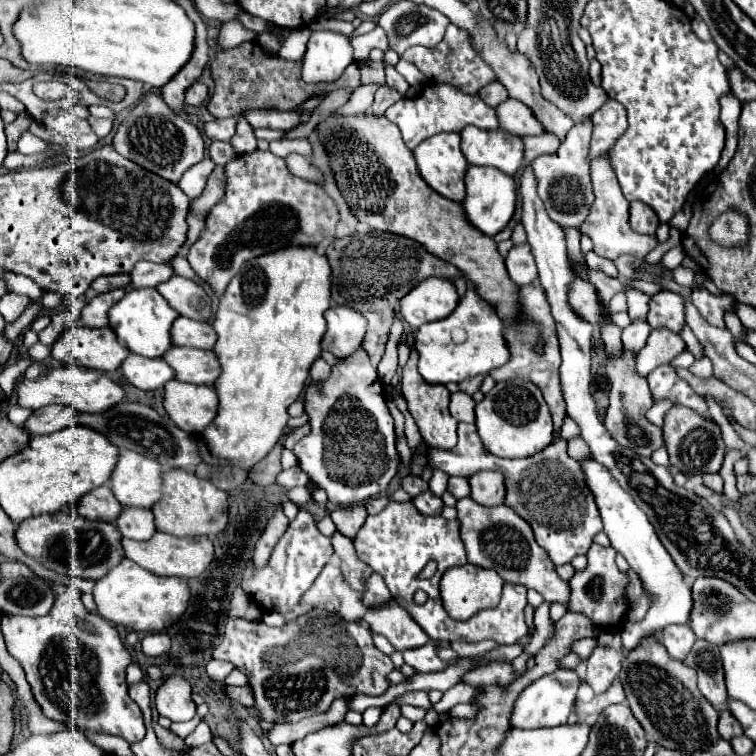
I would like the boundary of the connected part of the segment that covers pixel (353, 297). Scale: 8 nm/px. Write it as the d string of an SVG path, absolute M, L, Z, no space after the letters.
M355 233L355 237L349 235L335 239L325 253L333 269L333 305L349 305L367 319L367 341L363 341L363 349L367 351L373 367L379 365L385 353L389 327L397 315L401 297L427 277L461 277L451 263L431 255L413 239L393 233Z

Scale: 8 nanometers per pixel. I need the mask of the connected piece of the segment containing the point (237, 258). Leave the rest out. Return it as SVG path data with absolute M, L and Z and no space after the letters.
M257 149L257 151L253 151L253 153L237 155L235 159L231 159L231 161L225 165L225 179L227 179L225 195L223 195L223 199L209 211L207 223L205 223L205 231L201 233L201 237L197 239L197 243L191 245L189 255L187 255L187 259L189 259L191 267L195 269L195 273L197 273L201 279L207 279L215 293L223 293L223 291L227 289L229 281L231 281L231 279L237 275L237 271L241 269L241 265L243 265L247 259L251 259L251 257L259 257L261 253L271 253L271 251L275 251L275 249L279 249L279 247L283 249L283 247L291 247L291 245L321 245L325 239L333 239L333 237L335 237L335 225L337 225L337 221L339 221L339 211L337 211L335 201L333 201L319 185L311 185L311 181L307 183L307 181L291 175L291 173L287 171L287 167L285 167L285 161L283 161L281 157L277 157L277 155L273 155L271 151L259 151L259 149Z

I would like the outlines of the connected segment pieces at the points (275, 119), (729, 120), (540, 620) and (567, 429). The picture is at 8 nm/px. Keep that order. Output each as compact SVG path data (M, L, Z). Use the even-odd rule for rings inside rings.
M277 109L271 111L247 111L245 113L251 127L269 127L277 131L291 131L301 123L301 117L297 113L283 113Z
M727 93L721 97L721 123L725 127L725 133L727 133L727 141L725 141L725 149L723 149L723 155L721 155L721 161L719 165L729 165L729 161L733 159L733 153L735 153L735 147L737 147L737 121L739 121L739 109L741 109L741 103L737 97L733 97L733 93Z
M541 603L535 609L535 627L537 627L537 631L531 637L531 643L528 643L524 649L525 652L530 654L538 653L538 650L545 646L547 639L553 633L553 621L549 619L549 605L547 603Z
M567 417L565 419L565 423L563 423L563 431L561 431L561 437L563 439L575 439L575 437L581 437L579 435L579 427L577 427L577 423L571 419L571 417Z

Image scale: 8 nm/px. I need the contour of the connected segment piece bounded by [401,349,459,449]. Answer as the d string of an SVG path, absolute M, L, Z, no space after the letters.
M413 349L411 351L411 357L405 363L403 373L401 373L401 393L407 399L409 411L411 411L413 419L415 419L415 423L419 427L419 433L425 439L425 443L429 447L453 449L457 445L457 423L459 421L455 417L451 417L451 413L449 413L449 397L451 397L451 393L443 385L431 385L431 383L427 383L419 375L419 371L417 371L417 359L419 359L419 355Z

